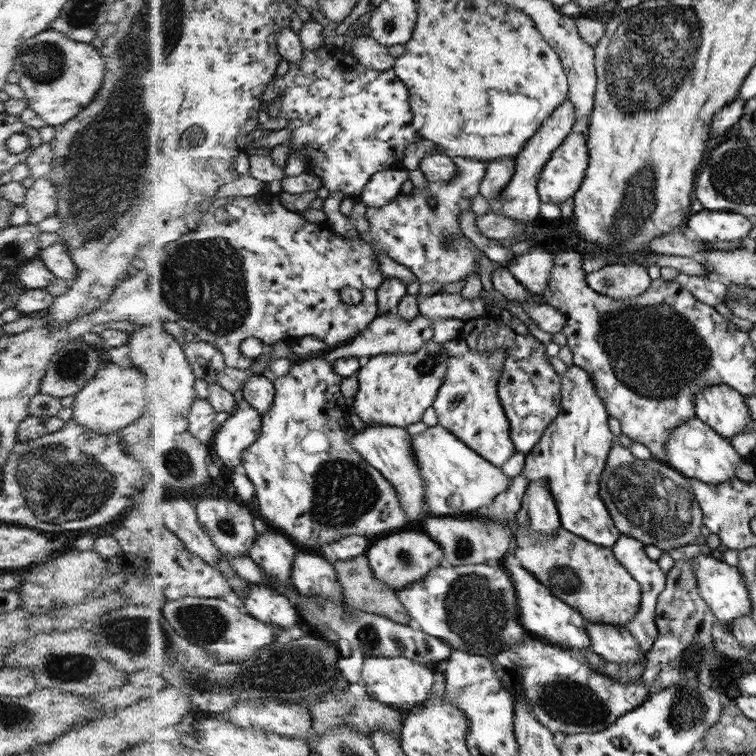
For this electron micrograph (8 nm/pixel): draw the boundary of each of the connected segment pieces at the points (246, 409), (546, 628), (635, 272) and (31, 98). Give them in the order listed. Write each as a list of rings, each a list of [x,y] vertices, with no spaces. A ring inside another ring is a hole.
[[[246,398],[239,406],[220,427],[212,445],[224,464],[235,472],[243,470],[244,454],[261,438],[264,418],[262,411]]]
[[[510,558],[506,560],[508,560],[506,570],[509,570],[510,578],[513,578],[513,584],[517,590],[522,626],[525,626],[526,630],[530,630],[531,634],[538,634],[538,636],[550,640],[547,642],[548,644],[558,644],[576,651],[591,648],[592,639],[586,630],[586,625],[589,622],[582,617],[578,609],[565,603],[562,599],[556,598],[546,586],[543,586],[531,572],[528,572],[517,561],[512,559],[512,564],[510,564]]]
[[[632,263],[606,265],[586,274],[586,283],[592,290],[615,300],[634,298],[646,292],[652,282],[648,267]]]
[[[48,29],[29,38],[21,45],[16,57],[14,72],[18,75],[18,84],[24,90],[28,107],[38,117],[45,120],[46,125],[55,127],[75,118],[99,94],[105,74],[104,59],[99,49],[85,42],[78,42],[66,37],[56,29]]]

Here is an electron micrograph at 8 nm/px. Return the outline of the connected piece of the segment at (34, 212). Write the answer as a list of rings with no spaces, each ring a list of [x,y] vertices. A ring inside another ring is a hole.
[[[46,178],[36,179],[32,187],[26,189],[23,205],[28,210],[29,222],[32,224],[36,225],[44,218],[53,216],[58,209],[54,185]]]

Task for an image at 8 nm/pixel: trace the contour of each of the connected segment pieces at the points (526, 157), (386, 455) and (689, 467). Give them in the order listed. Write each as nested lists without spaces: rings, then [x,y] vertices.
[[[569,98],[558,108],[551,118],[545,121],[545,124],[529,139],[525,148],[518,153],[515,158],[516,172],[512,180],[502,189],[502,193],[498,193],[494,199],[488,200],[488,212],[502,214],[506,218],[518,220],[522,224],[532,224],[538,216],[540,216],[540,204],[542,204],[539,192],[536,192],[536,182],[541,178],[541,173],[544,172],[545,165],[548,164],[550,157],[558,148],[565,142],[565,138],[569,136],[572,130],[574,121],[577,118],[576,108],[571,104]]]
[[[378,423],[367,425],[359,433],[353,433],[351,442],[359,455],[378,467],[378,470],[381,470],[390,479],[390,482],[398,487],[398,497],[401,498],[402,509],[406,511],[410,522],[432,516],[426,502],[424,506],[426,482],[418,468],[418,460],[412,450],[412,438],[406,428]]]
[[[696,415],[672,429],[669,438],[665,441],[665,455],[668,465],[680,474],[707,483],[722,483],[735,478],[736,467],[744,460],[734,451],[728,439],[716,433],[708,423]]]

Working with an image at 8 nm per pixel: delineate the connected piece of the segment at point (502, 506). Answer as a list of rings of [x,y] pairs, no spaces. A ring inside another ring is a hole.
[[[526,475],[515,476],[506,492],[496,497],[489,506],[481,507],[473,514],[480,519],[488,518],[490,521],[513,525],[529,484]]]

